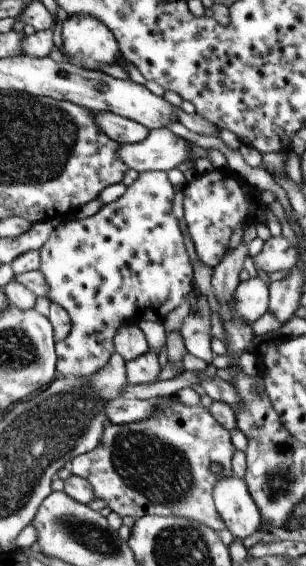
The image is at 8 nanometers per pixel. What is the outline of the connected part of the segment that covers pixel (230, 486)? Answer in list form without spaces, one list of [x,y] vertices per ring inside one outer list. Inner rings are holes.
[[[233,475],[214,485],[213,501],[228,530],[242,541],[260,527],[261,515],[243,479]]]

